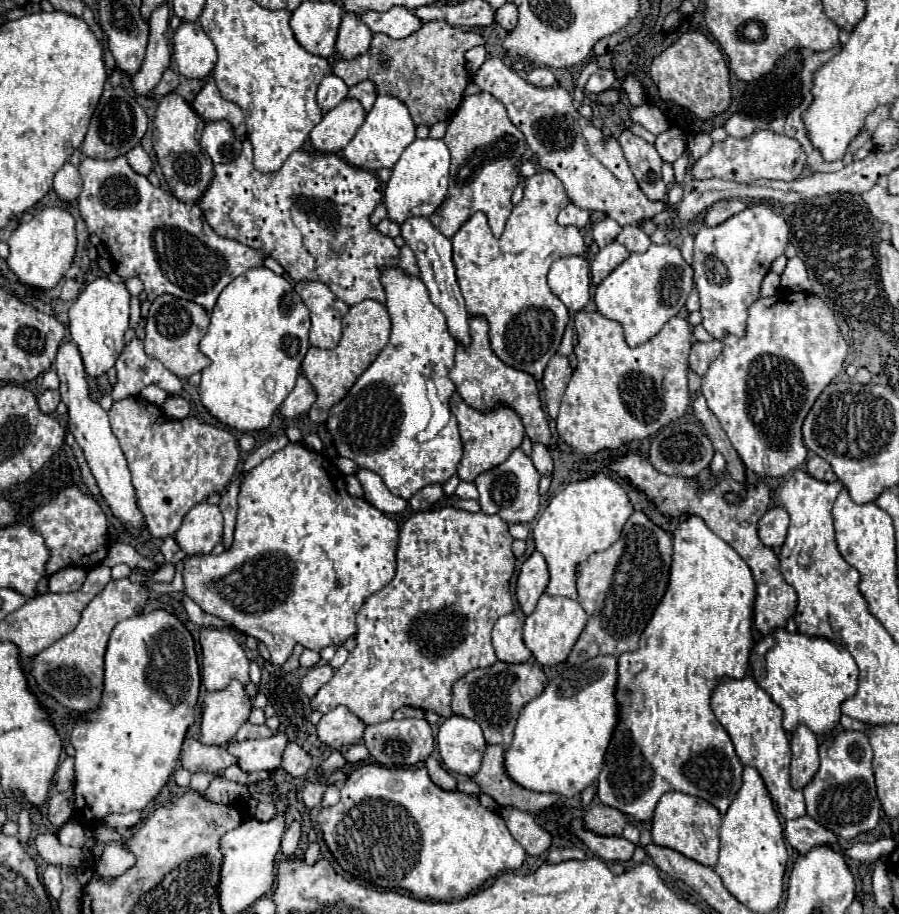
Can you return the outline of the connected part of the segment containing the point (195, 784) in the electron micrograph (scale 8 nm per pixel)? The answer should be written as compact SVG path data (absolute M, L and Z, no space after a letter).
M195 772L193 778L191 778L191 788L193 788L195 792L203 794L211 780L213 780L213 774L211 774L211 772Z

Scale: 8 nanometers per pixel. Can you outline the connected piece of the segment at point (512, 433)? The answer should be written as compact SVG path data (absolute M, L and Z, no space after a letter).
M455 392L451 396L450 409L459 422L459 432L461 432L461 440L463 440L463 458L461 458L459 470L457 470L461 480L473 482L477 478L477 474L505 462L505 458L511 454L511 450L521 446L525 430L523 430L521 418L509 406L495 406L495 410L479 412L475 408L467 406L465 400Z

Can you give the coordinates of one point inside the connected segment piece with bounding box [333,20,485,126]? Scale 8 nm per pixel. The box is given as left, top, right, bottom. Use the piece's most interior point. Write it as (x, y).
(427, 71)

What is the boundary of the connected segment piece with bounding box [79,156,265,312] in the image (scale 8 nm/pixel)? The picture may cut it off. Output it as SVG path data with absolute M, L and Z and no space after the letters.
M83 158L79 164L79 174L83 178L83 190L79 196L79 212L87 226L89 234L97 234L101 242L109 248L115 274L121 278L141 278L145 284L147 298L153 302L161 294L173 294L177 298L193 300L201 304L207 312L213 310L219 292L239 274L249 268L263 266L265 252L243 246L237 240L219 236L203 218L203 212L197 204L185 204L173 194L165 192L159 186L153 186L145 176L133 172L125 160L95 160Z

